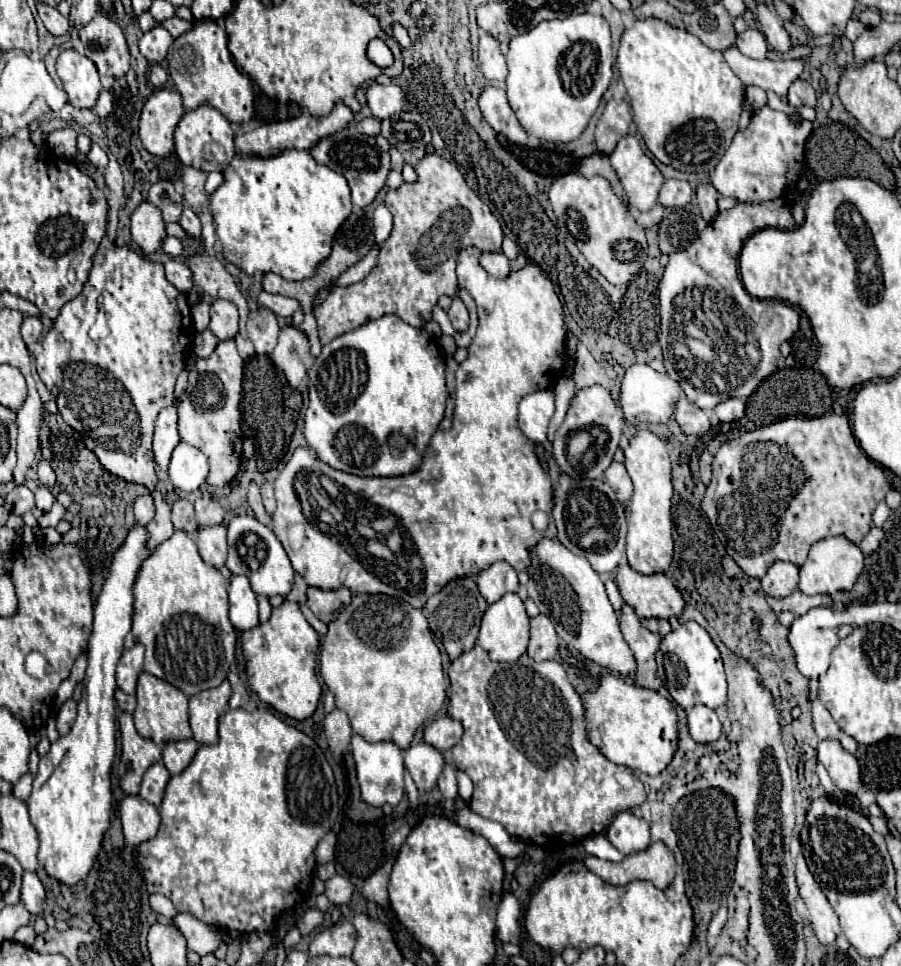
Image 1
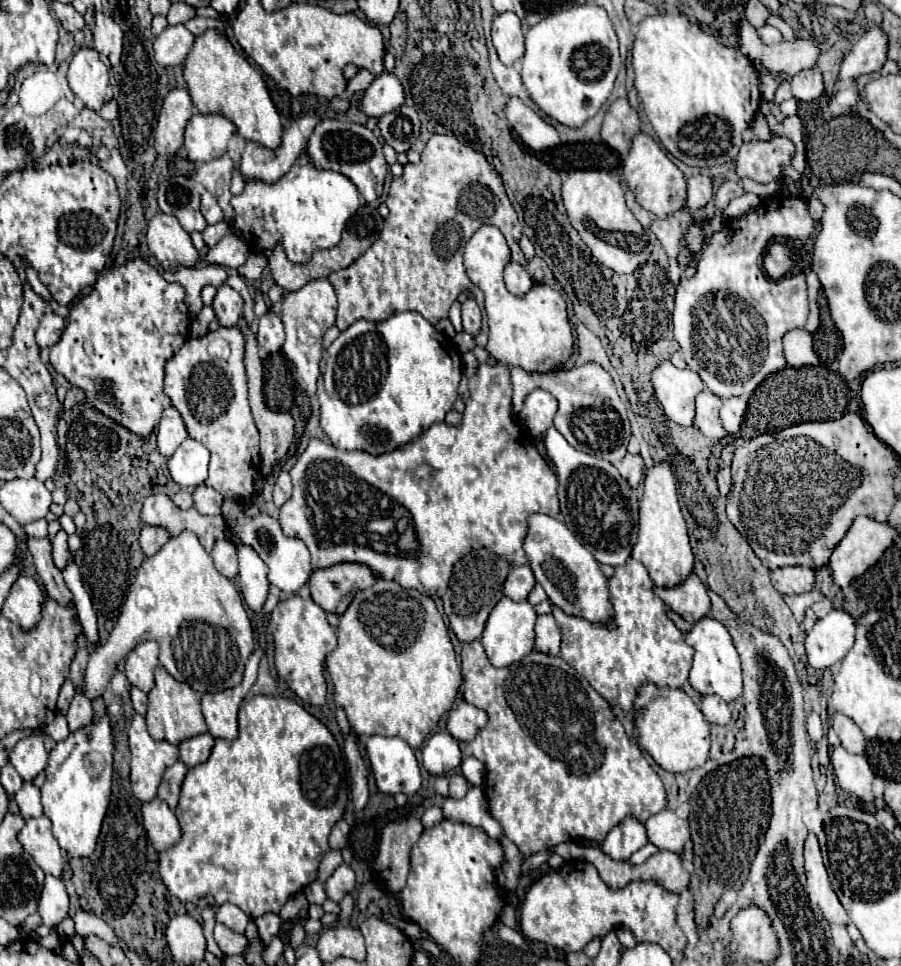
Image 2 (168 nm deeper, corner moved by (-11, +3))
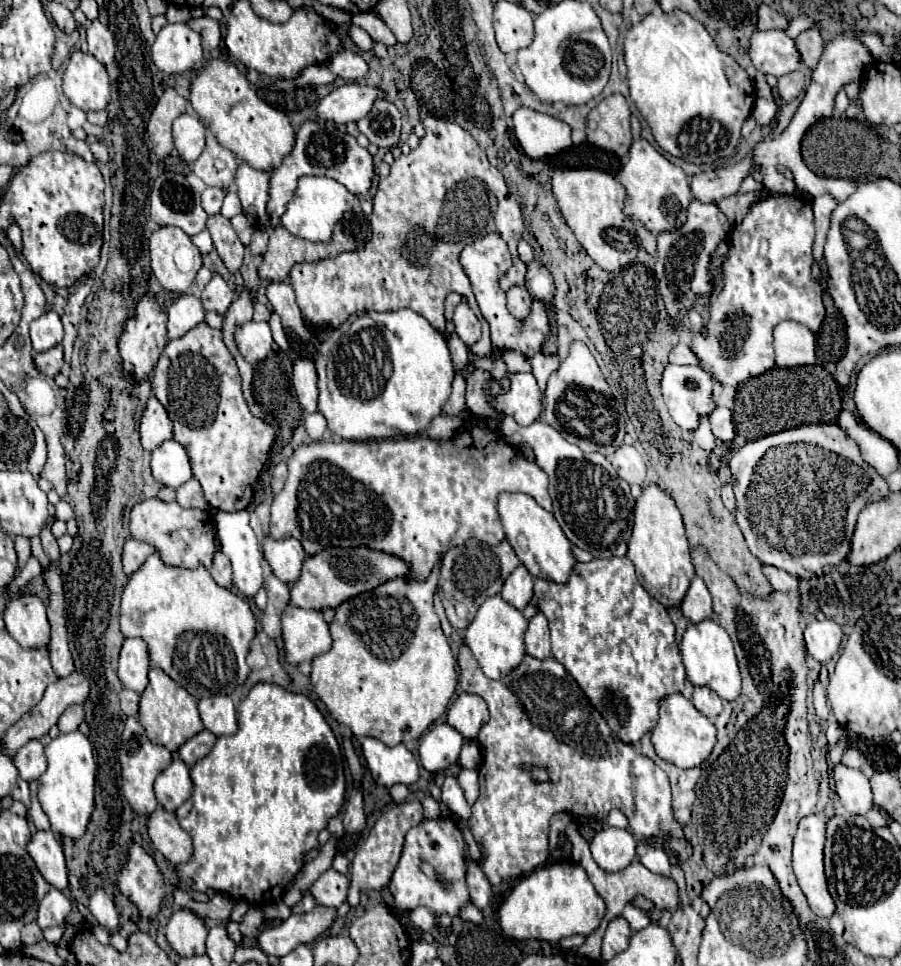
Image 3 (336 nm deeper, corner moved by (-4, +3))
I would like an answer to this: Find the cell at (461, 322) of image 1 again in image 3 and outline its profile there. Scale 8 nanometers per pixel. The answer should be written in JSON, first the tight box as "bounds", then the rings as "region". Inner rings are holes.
{"bounds":[452,301,480,347],"region":[[[462,301],[456,309],[454,309],[454,319],[452,319],[458,337],[472,347],[478,339],[480,339],[480,321],[474,315],[474,311],[468,307],[466,301]]]}

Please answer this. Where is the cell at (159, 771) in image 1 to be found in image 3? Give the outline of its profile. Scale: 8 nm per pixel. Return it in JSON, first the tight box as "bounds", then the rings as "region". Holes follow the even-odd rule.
{"bounds":[154,755,192,811],"region":[[[174,755],[174,761],[158,775],[154,783],[156,799],[166,811],[176,811],[192,795],[190,767]]]}

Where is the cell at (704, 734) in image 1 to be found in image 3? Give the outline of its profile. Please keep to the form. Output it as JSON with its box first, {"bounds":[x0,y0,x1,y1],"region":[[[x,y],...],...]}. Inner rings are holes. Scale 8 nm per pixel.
{"bounds":[692,687,722,719],"region":[[[694,687],[692,703],[694,703],[694,707],[700,713],[704,713],[710,719],[716,719],[720,715],[720,711],[722,711],[720,697],[712,689],[708,689],[708,687]]]}

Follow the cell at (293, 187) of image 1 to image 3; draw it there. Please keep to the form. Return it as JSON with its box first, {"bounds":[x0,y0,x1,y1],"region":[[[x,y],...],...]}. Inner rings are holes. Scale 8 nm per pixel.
{"bounds":[282,177,356,241],"region":[[[300,177],[298,189],[288,203],[288,211],[282,215],[282,225],[296,237],[306,241],[330,241],[334,225],[350,211],[356,203],[356,195],[352,195],[342,183],[328,177]]]}

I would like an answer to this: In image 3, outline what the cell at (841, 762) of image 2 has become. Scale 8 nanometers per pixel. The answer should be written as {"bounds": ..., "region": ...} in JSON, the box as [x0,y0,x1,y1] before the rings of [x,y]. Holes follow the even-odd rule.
{"bounds":[834,763,872,815],"region":[[[838,763],[834,767],[834,787],[840,803],[850,815],[866,815],[872,809],[870,781],[860,769],[850,769]]]}

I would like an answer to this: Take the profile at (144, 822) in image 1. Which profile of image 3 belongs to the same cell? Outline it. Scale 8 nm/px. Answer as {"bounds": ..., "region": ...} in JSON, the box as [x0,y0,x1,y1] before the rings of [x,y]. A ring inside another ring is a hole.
{"bounds":[148,807,192,865],"region":[[[164,807],[148,817],[148,835],[170,863],[180,865],[192,859],[192,837],[178,825],[176,815],[164,811]]]}

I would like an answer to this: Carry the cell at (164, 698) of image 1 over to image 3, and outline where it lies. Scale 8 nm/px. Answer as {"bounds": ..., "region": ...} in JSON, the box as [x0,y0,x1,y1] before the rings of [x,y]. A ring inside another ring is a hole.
{"bounds":[140,669,204,751],"region":[[[150,669],[150,683],[146,691],[140,695],[140,723],[148,735],[148,739],[156,745],[168,747],[168,751],[178,751],[188,739],[204,729],[202,719],[198,715],[198,699],[192,697],[184,687],[174,683],[162,669]]]}

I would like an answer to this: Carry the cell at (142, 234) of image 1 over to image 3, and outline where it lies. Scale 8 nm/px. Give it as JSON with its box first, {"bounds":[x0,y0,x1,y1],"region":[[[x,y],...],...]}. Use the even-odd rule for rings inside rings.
{"bounds":[150,227,202,297],"region":[[[160,227],[150,237],[150,263],[152,263],[152,271],[154,271],[156,279],[160,281],[162,289],[180,297],[190,291],[190,287],[196,279],[196,273],[202,267],[202,255],[192,245],[190,237],[184,231],[180,231],[178,227]]]}

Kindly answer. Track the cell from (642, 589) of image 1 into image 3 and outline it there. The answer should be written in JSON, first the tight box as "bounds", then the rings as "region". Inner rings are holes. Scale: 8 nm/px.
{"bounds":[680,577,714,623],"region":[[[694,577],[680,609],[692,623],[700,623],[700,621],[710,619],[714,615],[712,597],[710,597],[710,593],[708,593],[708,589],[700,577]]]}

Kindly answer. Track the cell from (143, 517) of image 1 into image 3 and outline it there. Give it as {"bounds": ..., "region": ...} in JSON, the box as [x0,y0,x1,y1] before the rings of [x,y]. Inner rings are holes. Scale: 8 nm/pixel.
{"bounds":[130,497,216,569],"region":[[[156,497],[144,499],[130,511],[130,535],[150,543],[166,565],[184,569],[196,569],[198,565],[204,565],[206,569],[212,567],[212,557],[216,553],[214,521],[202,509],[182,509],[176,501],[164,503]]]}

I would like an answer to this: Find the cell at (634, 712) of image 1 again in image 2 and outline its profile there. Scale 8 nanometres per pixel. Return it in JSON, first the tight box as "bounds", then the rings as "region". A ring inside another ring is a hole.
{"bounds":[633,683,709,773],"region":[[[643,683],[635,695],[633,725],[639,745],[653,757],[653,761],[671,773],[683,773],[705,763],[709,753],[709,723],[683,689],[655,687]]]}

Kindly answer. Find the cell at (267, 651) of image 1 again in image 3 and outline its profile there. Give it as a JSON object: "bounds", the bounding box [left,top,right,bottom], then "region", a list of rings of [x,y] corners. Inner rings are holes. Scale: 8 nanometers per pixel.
{"bounds":[282,605,332,663],"region":[[[286,605],[282,613],[282,637],[290,663],[312,661],[316,655],[330,649],[332,639],[328,623],[316,609],[300,609]]]}

